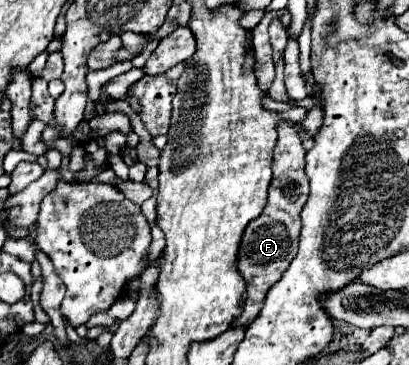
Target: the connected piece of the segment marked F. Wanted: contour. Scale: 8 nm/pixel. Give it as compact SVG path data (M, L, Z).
M290 125L278 127L278 143L274 147L272 171L274 179L268 189L268 203L260 217L252 219L244 229L236 267L246 281L246 301L240 317L234 319L232 327L246 327L258 317L268 289L282 277L290 261L298 251L298 233L300 233L300 211L308 199L308 179L304 175L304 147L300 137Z

